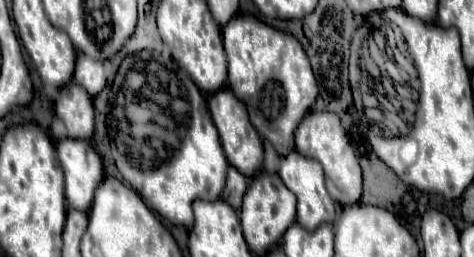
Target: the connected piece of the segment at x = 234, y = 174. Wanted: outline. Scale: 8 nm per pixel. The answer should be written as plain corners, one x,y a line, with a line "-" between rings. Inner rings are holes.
234,167
228,169
228,181
226,181
226,187
222,191
222,199
228,201
228,205
232,205
232,209
240,209
242,205
242,197
246,193
246,187
248,187
248,179
238,173

